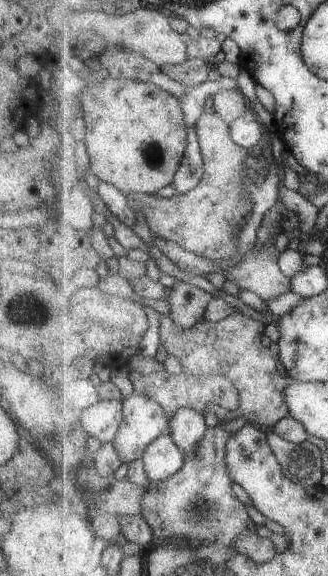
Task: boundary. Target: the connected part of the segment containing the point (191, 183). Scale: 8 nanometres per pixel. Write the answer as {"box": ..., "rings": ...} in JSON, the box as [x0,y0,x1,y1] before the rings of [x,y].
{"box":[173,125,205,194],"rings":[[[190,125],[187,128],[187,152],[184,153],[183,161],[175,174],[173,186],[175,194],[182,194],[196,188],[199,182],[202,182],[204,176],[205,164],[197,133],[197,125]]]}

